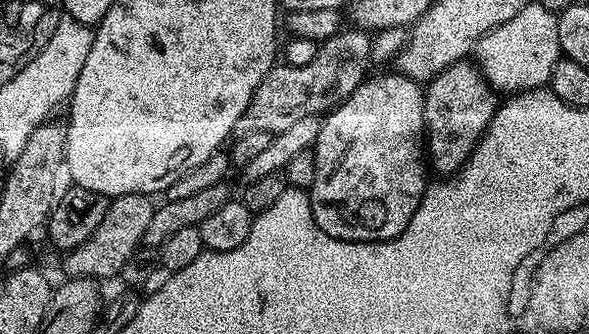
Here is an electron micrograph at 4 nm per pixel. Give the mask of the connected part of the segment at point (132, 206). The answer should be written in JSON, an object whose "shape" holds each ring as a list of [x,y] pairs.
{"shape":[[[140,192],[112,197],[107,214],[103,214],[103,222],[99,222],[95,234],[91,234],[87,242],[66,255],[69,256],[65,260],[69,267],[68,275],[73,278],[87,276],[90,280],[104,282],[108,276],[116,277],[121,273],[127,258],[131,258],[131,254],[135,254],[135,250],[142,247],[147,234],[147,226],[151,223],[151,214],[155,207],[154,201],[149,200],[152,199]]]}

